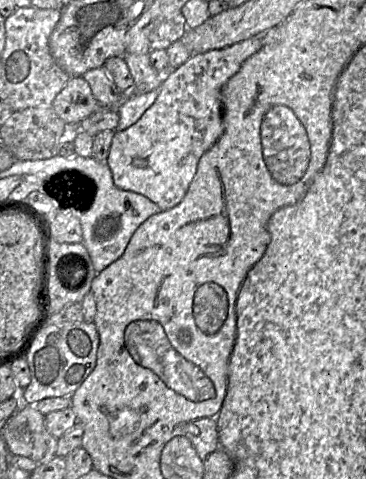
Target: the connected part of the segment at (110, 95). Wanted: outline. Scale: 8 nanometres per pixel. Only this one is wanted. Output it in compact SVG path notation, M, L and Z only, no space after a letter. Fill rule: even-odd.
M105 67L88 70L82 76L89 84L100 108L118 109L124 100L124 92L118 89Z

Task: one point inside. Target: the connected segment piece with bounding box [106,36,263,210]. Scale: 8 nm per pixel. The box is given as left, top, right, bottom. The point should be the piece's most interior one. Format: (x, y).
(157, 157)

